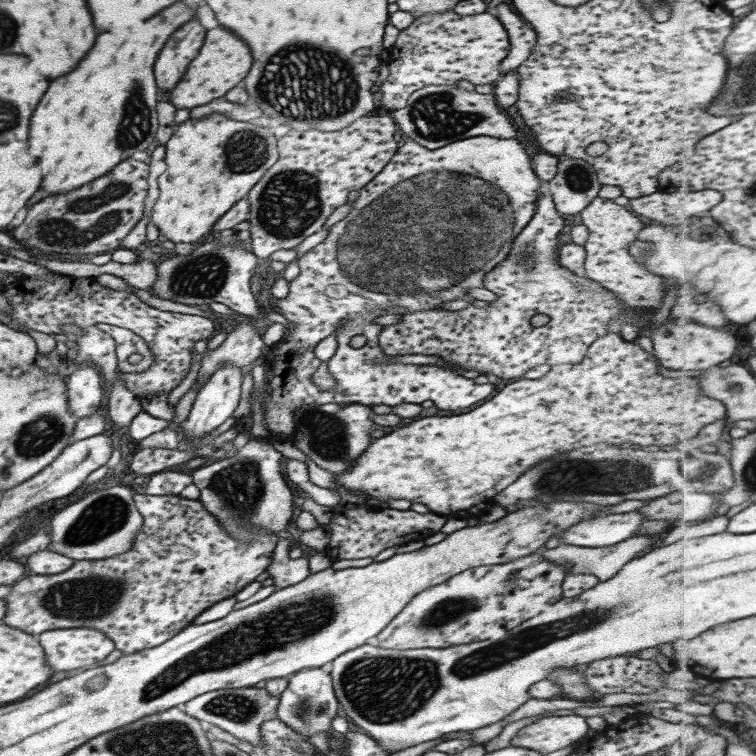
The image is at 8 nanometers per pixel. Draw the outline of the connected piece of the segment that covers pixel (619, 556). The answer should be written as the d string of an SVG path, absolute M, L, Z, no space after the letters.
M633 536L619 544L597 548L559 544L551 549L539 547L537 554L547 561L553 561L555 565L561 565L565 574L590 574L596 576L598 582L605 582L613 578L613 574L625 562L637 556L637 552L641 552L649 540L651 538L645 536Z

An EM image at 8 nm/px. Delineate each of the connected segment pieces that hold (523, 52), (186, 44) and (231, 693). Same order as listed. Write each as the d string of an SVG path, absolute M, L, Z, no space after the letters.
M501 2L494 7L494 10L497 11L496 17L508 36L508 51L498 66L498 71L505 73L515 70L527 56L531 55L531 47L535 45L536 34L519 15L509 10L507 4Z
M197 18L187 20L179 30L171 34L171 38L167 38L153 66L155 82L159 88L167 92L175 86L175 82L179 82L179 78L187 68L187 62L191 62L197 50L201 48L203 38L205 28L199 24Z
M263 688L213 690L212 692L195 696L191 701L184 702L183 713L195 718L205 726L219 728L235 736L235 738L243 740L243 742L259 746L261 744L261 724L267 720L276 719L277 702L279 702L278 697L268 694Z

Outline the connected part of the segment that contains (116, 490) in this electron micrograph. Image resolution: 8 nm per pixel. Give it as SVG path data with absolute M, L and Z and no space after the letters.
M113 481L105 486L88 491L78 502L69 502L50 520L50 540L47 550L76 561L111 558L130 546L131 538L139 532L141 513L133 504L135 488L125 487Z

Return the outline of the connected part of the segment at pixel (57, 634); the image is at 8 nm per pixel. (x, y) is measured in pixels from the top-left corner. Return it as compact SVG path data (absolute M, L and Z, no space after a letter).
M63 627L35 636L43 646L45 660L55 672L96 665L114 650L105 634L92 628Z

